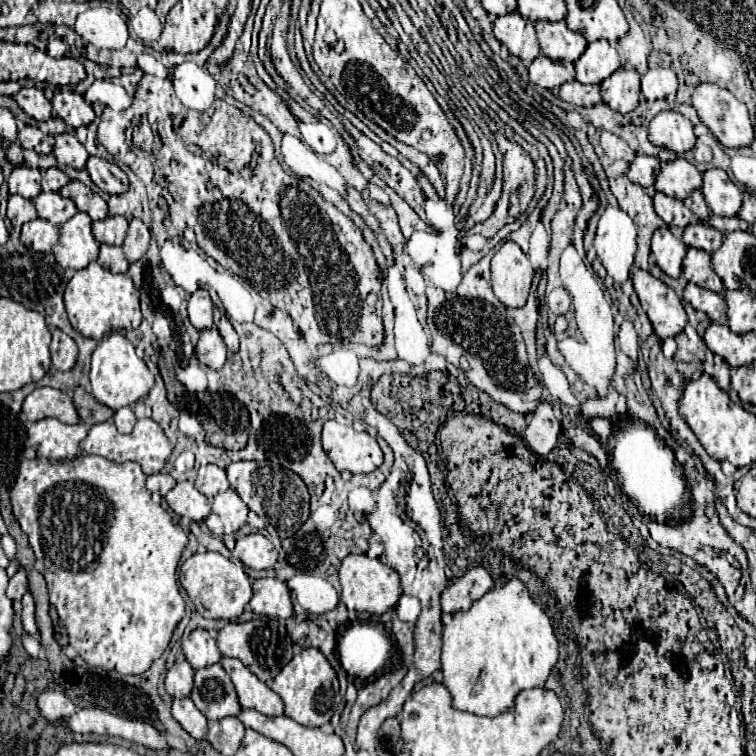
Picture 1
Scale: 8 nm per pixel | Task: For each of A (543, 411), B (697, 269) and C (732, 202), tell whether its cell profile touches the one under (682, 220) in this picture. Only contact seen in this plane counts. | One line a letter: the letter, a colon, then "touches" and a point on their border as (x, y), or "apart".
A: apart
B: apart
C: apart

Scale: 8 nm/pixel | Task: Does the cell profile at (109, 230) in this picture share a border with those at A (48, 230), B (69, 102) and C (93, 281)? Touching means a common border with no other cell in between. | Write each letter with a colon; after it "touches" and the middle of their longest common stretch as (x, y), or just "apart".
A: apart
B: apart
C: apart

